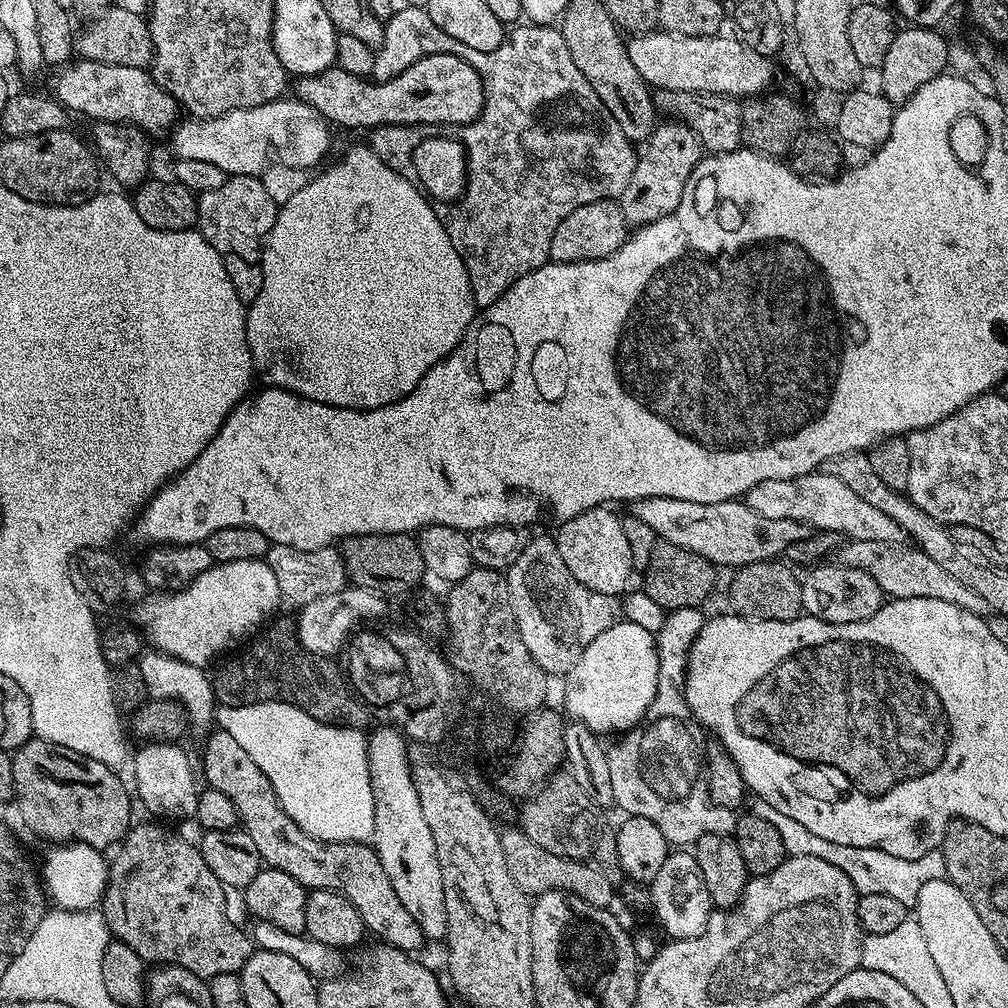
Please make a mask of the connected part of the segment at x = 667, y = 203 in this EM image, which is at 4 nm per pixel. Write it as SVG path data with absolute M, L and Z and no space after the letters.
M668 118L657 123L651 138L643 145L637 155L634 174L630 174L630 182L626 182L626 190L618 197L618 203L626 222L633 229L639 230L646 224L661 220L670 214L682 202L682 194L686 190L686 182L690 174L698 166L702 158L700 140L682 121Z

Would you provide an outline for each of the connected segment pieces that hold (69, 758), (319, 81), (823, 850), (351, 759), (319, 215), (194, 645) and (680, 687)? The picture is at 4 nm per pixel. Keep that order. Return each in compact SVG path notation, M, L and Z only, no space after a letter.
M33 738L25 742L20 748L12 753L12 766L14 768L14 790L16 791L15 807L20 807L20 816L24 819L24 824L36 836L41 836L44 840L52 840L48 842L75 842L78 844L88 844L92 848L108 850L108 847L119 845L124 837L128 835L129 828L133 827L132 820L132 800L130 788L119 780L117 773L113 769L108 768L102 762L98 762L94 758L86 758L82 754L78 754L74 750L66 750L66 746L58 746L49 740Z
M333 66L313 76L301 76L295 81L295 99L323 116L329 125L341 124L344 128L369 128L375 130L390 124L390 81L373 82L355 77L346 70Z
M751 797L748 810L763 818L766 822L773 823L781 835L782 844L788 856L816 857L837 866L855 886L857 893L884 894L886 897L895 898L898 902L911 905L915 903L918 890L928 881L941 880L945 877L945 858L941 849L930 851L918 859L904 859L887 854L886 851L874 847L843 846L841 843L829 842L818 834L813 834L800 822L782 814L774 809L768 802L760 797Z
M282 702L241 708L220 706L214 720L226 734L230 734L230 738L238 741L238 746L242 746L246 754L250 754L258 770L262 770L264 777L272 783L284 813L308 836L331 844L363 844L375 837L376 807L368 765L368 736L361 729L324 724L302 709Z
M352 148L333 168L326 169L309 184L301 183L298 191L286 203L279 205L276 221L268 231L266 243L263 245L262 290L258 298L254 298L254 302L246 308L246 338L255 371L259 379L260 376L264 379L265 385L284 388L287 392L304 396L307 400L317 400L339 408L381 408L410 395L414 386L422 382L425 374L460 345L464 332L478 315L468 271L454 242L450 242L450 234L446 234L442 222L434 214L432 202L407 175L405 176L395 172L374 149Z
M247 560L246 562L213 563L206 574L198 574L194 582L177 592L161 592L148 594L136 604L135 627L142 633L143 639L148 640L157 652L165 652L168 656L178 658L182 662L208 666L219 652L227 650L231 644L239 645L244 635L251 628L259 629L265 623L264 619L282 604L278 590L278 578L274 578L274 570L264 560Z
M674 608L665 615L660 631L655 633L658 654L656 693L644 717L636 725L640 732L635 732L633 728L627 729L632 736L644 736L644 728L684 728L684 736L688 736L689 730L694 728L694 717L684 697L684 678L688 675L688 655L692 643L706 619L705 613L702 613L700 608Z

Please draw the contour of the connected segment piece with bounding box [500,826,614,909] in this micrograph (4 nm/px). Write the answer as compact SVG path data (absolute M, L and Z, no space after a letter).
M519 827L503 829L500 832L502 850L506 854L506 870L510 870L510 878L518 882L525 896L535 898L543 892L569 892L571 896L582 898L582 902L590 902L590 906L611 909L612 896L614 900L614 884L608 881L608 876L591 863L580 858L559 856L534 842Z

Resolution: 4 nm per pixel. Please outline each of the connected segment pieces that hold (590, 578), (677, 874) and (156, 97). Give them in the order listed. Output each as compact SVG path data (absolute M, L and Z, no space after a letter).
M608 506L591 508L565 520L557 527L560 529L554 532L554 539L558 554L562 554L562 562L566 562L566 570L570 570L570 574L574 574L582 586L592 592L616 598L629 587L628 579L634 575L634 569L630 546L626 543L626 534L620 525L621 517L615 516L612 510Z
M688 850L673 851L662 862L662 870L652 879L651 911L656 912L660 924L664 927L665 937L674 940L693 940L706 930L706 922L712 916L714 905L706 890L706 882L702 882L702 874L698 870L695 855Z
M83 58L55 69L56 77L52 80L51 95L69 113L81 112L89 116L89 121L105 120L122 122L138 126L149 137L156 138L171 133L178 123L178 105L158 82L154 82L151 71L134 66L114 66L106 62L94 62Z

